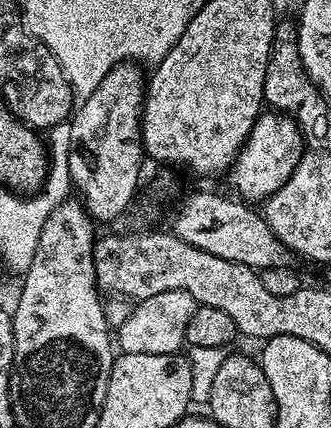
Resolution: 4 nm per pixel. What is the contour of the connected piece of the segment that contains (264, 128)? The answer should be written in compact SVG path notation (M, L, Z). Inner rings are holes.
M275 111L261 112L230 170L232 185L237 189L235 192L248 203L267 201L278 187L282 187L282 183L286 183L286 179L290 179L296 164L305 155L304 137L291 117Z

